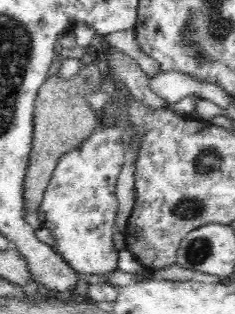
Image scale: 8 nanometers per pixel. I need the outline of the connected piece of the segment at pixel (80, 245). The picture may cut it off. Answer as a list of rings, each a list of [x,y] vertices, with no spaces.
[[[100,119],[79,149],[59,159],[38,209],[40,227],[53,234],[54,250],[79,274],[106,276],[118,268],[113,227],[118,205],[115,186],[126,162],[122,132]]]

